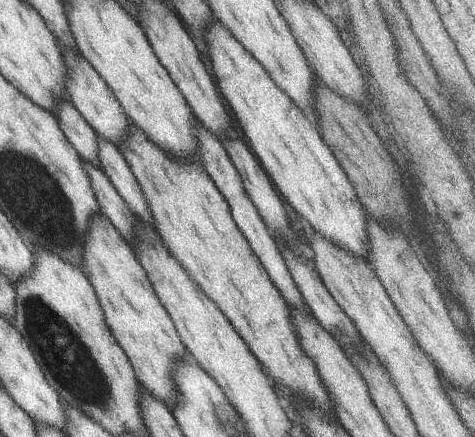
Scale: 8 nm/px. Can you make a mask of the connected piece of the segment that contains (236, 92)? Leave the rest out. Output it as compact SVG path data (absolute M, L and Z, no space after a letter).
M214 16L204 35L209 46L211 68L218 76L219 92L231 106L251 150L259 158L274 187L307 219L313 230L368 261L366 211L339 161L321 138L317 126Z

